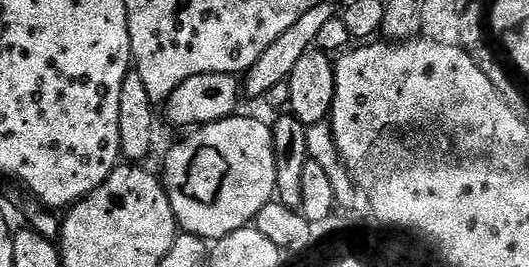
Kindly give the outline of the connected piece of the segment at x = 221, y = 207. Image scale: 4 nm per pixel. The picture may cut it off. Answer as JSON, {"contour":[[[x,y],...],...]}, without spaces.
{"contour":[[[244,113],[190,130],[182,143],[165,155],[163,184],[184,234],[216,241],[250,226],[263,205],[274,202],[275,149],[273,128],[261,119],[248,119]]]}

